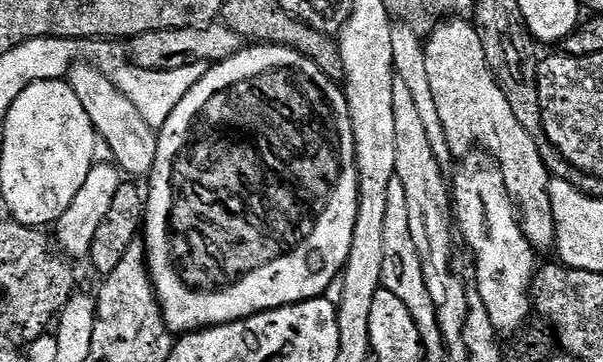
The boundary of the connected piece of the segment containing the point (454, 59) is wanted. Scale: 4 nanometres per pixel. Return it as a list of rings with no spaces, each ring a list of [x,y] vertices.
[[[463,18],[445,20],[429,33],[423,49],[429,86],[433,86],[437,114],[452,157],[462,158],[476,146],[486,152],[494,160],[501,178],[505,178],[505,190],[515,205],[523,236],[536,253],[550,253],[555,247],[555,223],[549,202],[549,173],[537,142],[517,122],[509,98],[505,98],[491,72],[479,31],[474,23]]]

